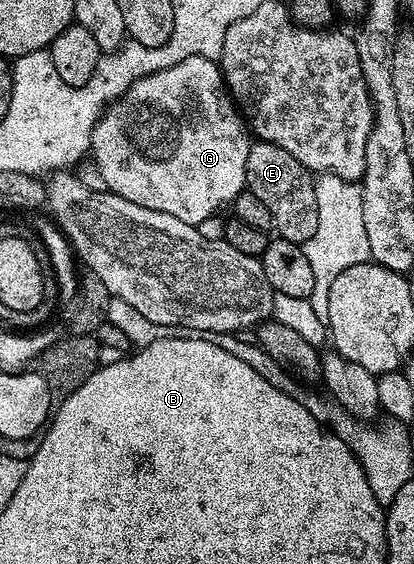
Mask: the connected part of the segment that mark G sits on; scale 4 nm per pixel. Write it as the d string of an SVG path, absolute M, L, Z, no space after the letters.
M189 57L172 67L138 78L117 101L107 105L105 113L95 123L88 153L100 171L103 186L109 192L128 199L128 203L140 203L140 207L148 207L148 211L164 211L164 215L176 215L176 219L184 219L184 223L202 227L221 205L229 206L236 199L236 195L246 189L246 168L251 144L252 137L248 132L248 126L223 82L221 68L203 57Z

